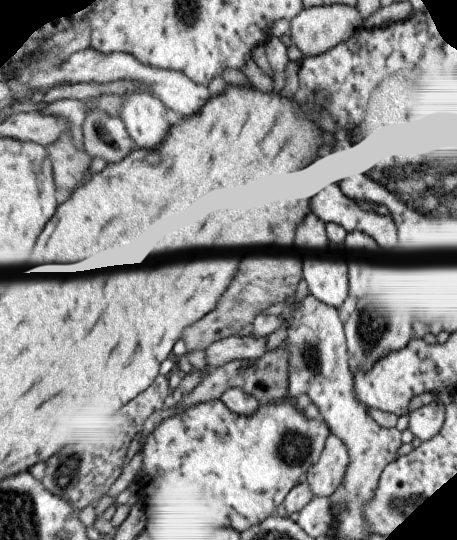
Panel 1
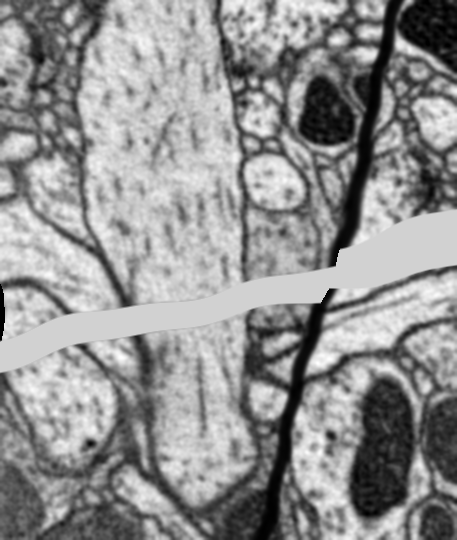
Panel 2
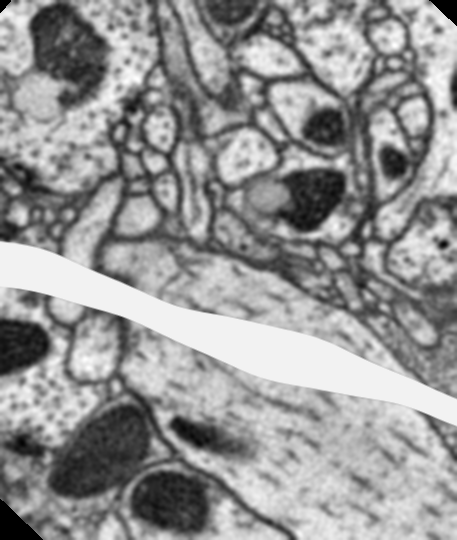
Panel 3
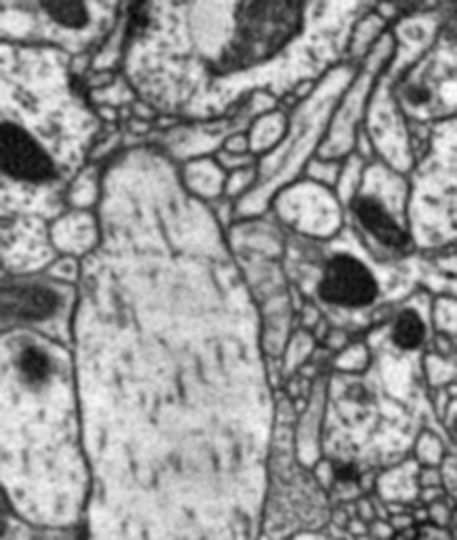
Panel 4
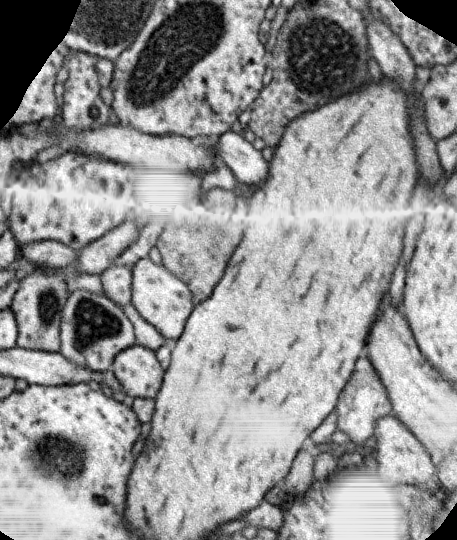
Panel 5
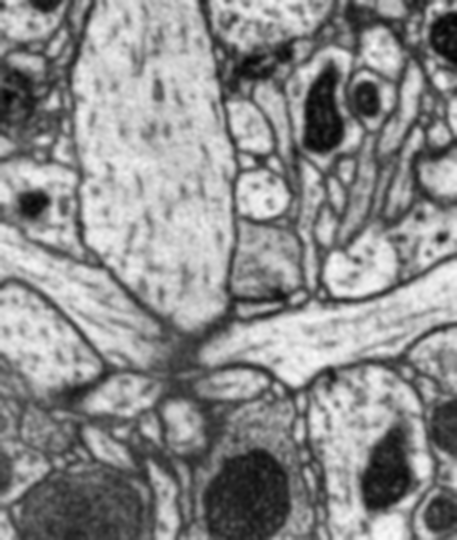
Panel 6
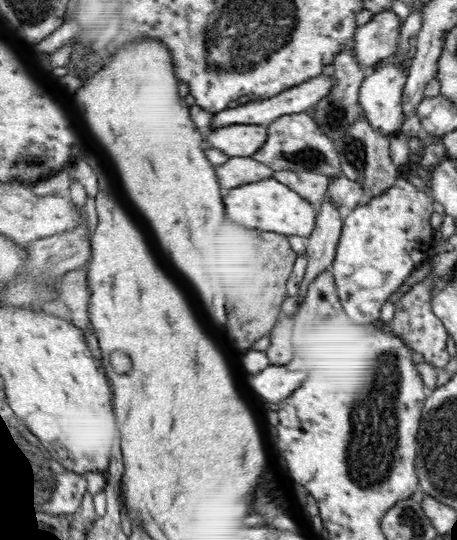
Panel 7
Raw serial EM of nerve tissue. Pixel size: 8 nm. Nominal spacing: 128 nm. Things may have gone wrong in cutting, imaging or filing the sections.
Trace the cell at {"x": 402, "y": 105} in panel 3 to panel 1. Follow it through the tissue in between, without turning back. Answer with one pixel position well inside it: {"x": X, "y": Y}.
{"x": 328, "y": 475}

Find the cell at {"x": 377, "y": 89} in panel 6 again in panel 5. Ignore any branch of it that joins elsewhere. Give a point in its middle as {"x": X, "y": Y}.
{"x": 38, "y": 300}

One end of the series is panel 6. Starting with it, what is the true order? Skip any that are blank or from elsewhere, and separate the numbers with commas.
6, 2, 5, 7, 1, 4, 3

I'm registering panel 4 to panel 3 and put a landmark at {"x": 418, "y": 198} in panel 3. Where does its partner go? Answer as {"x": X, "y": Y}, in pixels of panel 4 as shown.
{"x": 402, "y": 366}

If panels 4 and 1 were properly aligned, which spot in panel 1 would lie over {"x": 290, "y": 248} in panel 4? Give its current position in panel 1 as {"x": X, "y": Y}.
{"x": 290, "y": 282}

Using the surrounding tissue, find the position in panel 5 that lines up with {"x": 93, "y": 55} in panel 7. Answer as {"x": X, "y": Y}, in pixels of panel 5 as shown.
{"x": 197, "y": 527}

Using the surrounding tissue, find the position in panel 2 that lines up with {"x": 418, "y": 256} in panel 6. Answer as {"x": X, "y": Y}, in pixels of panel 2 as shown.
{"x": 378, "y": 221}

